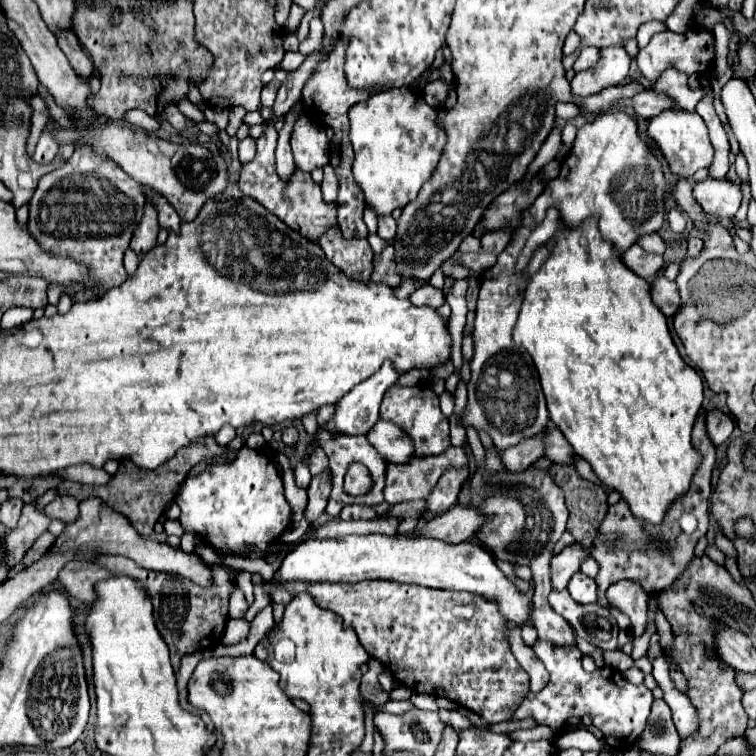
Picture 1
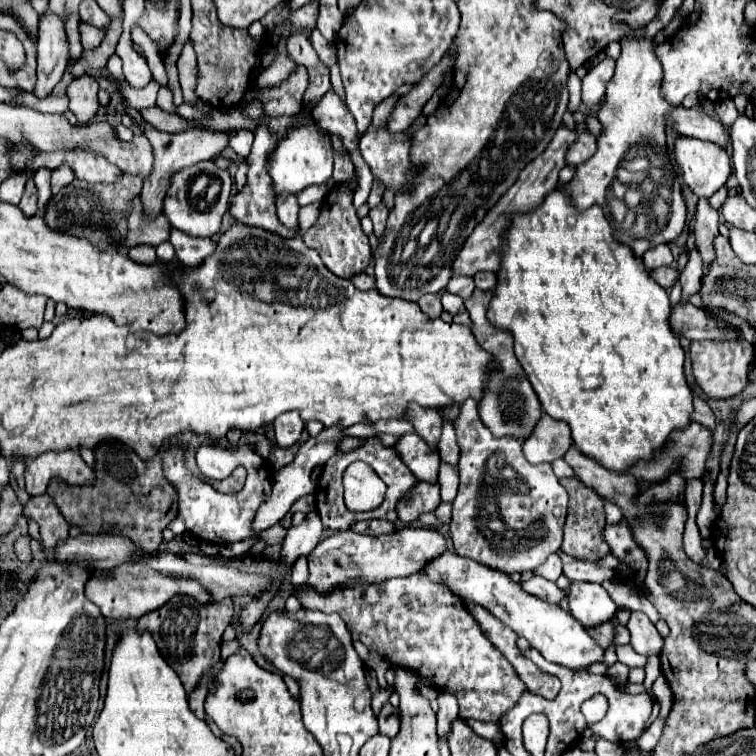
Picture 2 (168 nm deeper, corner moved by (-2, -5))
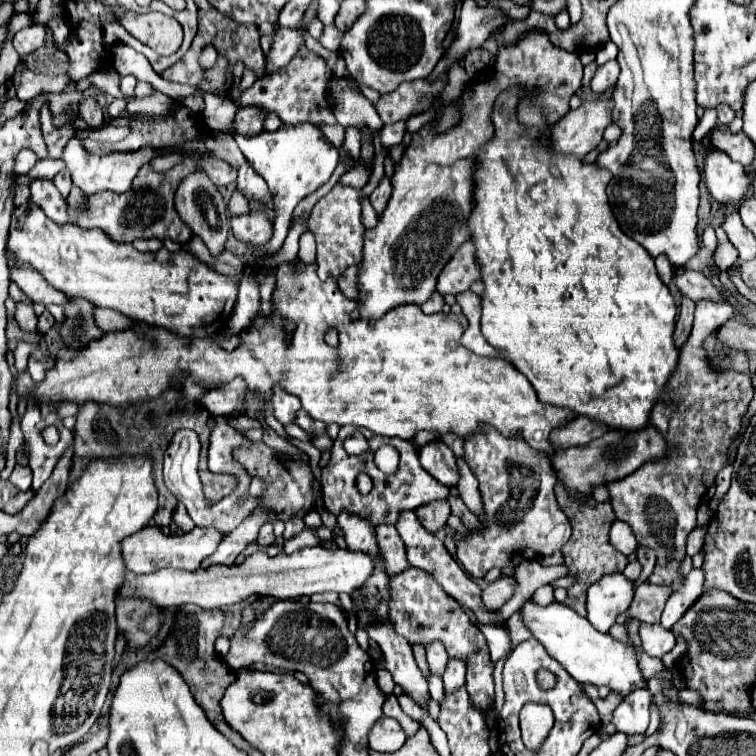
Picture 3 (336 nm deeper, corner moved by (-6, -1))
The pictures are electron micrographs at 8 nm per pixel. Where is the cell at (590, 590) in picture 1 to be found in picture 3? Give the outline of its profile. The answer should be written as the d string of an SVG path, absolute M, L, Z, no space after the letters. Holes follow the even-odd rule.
M621 573L605 575L597 583L593 583L587 591L587 619L589 623L607 633L617 617L625 613L633 599L633 583L625 579Z

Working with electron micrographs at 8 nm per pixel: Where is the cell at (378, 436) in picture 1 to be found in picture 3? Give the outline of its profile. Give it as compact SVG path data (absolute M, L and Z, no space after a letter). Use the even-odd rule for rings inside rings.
M443 441L425 443L419 449L419 463L421 467L433 475L439 483L451 487L457 485L457 465L453 451Z

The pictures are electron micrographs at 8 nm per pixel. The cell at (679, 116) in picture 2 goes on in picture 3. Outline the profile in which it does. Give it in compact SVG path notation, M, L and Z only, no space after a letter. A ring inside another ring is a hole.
M727 125L715 127L709 141L711 141L711 147L725 151L733 161L741 163L743 167L749 167L753 157L755 157L753 141L743 131L741 133L731 133Z

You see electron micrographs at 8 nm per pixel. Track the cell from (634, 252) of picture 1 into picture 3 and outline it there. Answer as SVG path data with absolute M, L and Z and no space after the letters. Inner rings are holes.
M683 267L675 269L673 283L679 287L679 291L683 295L689 295L693 301L703 299L703 297L705 299L717 299L717 295L723 295L723 291L719 287L715 287L709 277L705 277L699 271L683 269Z

